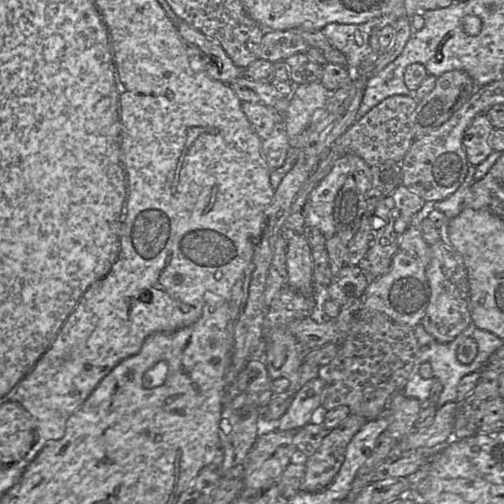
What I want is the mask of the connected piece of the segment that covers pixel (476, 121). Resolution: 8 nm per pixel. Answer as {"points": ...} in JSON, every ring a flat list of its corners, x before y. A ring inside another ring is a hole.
{"points":[[485,113,476,116,465,130,463,147,471,166,479,165,493,152,489,145,489,137,493,130]]}

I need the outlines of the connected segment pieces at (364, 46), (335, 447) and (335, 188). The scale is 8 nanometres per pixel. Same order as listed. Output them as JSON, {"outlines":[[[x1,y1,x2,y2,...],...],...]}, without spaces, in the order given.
{"outlines":[[[393,16,372,18,362,24,329,23,320,31,332,46,342,52,347,59,346,68,358,67,364,56,372,52,369,38,372,30,394,25,397,19]],[[350,414,330,430,312,455,304,457,306,472,301,491,317,492,331,484,344,462,348,443,366,422,362,416]],[[348,157,338,158,331,171,320,181,310,195,305,225,316,227,326,239,335,235,334,200,349,173]]]}

